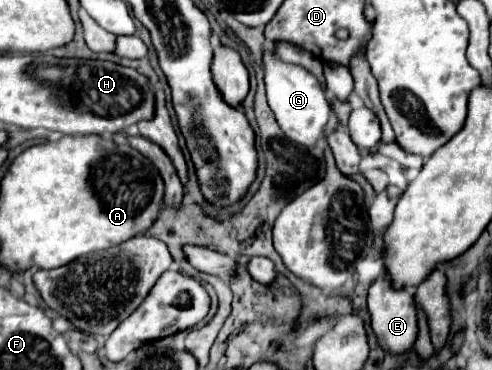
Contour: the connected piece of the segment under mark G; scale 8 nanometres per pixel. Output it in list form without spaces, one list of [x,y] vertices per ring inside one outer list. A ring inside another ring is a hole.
[[[266,50],[264,52],[264,82],[266,82],[268,106],[274,112],[282,132],[300,146],[316,146],[330,116],[330,104],[318,80],[310,72],[304,72],[304,68],[286,64],[278,60],[274,54],[270,54],[270,50]]]

